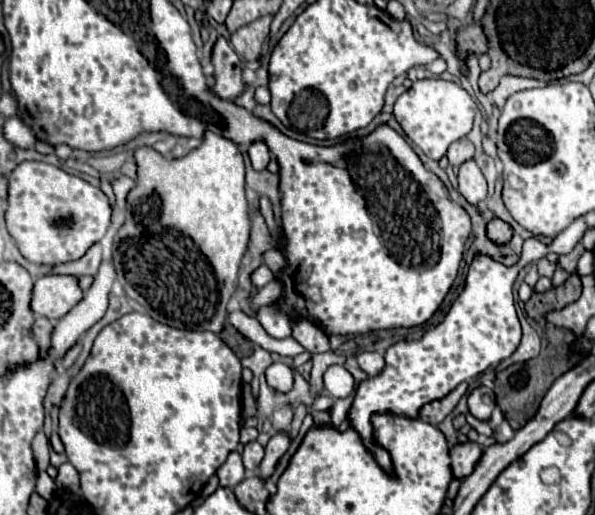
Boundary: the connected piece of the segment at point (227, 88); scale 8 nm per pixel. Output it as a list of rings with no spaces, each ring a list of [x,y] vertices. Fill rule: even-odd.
[[[222,36],[218,38],[218,42],[212,50],[212,62],[216,68],[216,72],[214,72],[216,84],[212,90],[224,100],[230,100],[230,98],[236,100],[246,88],[246,84],[242,80],[244,64],[242,64],[240,56],[232,50],[228,40]]]

